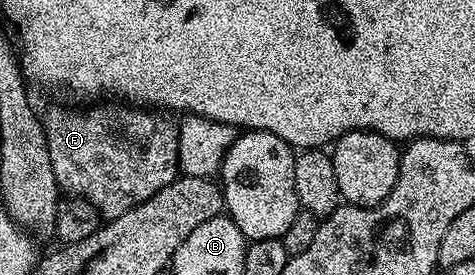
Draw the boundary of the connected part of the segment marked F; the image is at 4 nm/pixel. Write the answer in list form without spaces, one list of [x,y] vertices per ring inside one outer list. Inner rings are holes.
[[[51,112],[45,116],[49,162],[53,162],[60,189],[93,202],[100,217],[114,218],[173,183],[180,175],[180,129],[162,120],[162,115],[151,115],[155,116],[125,117],[123,132],[127,136],[111,136],[107,112]]]

